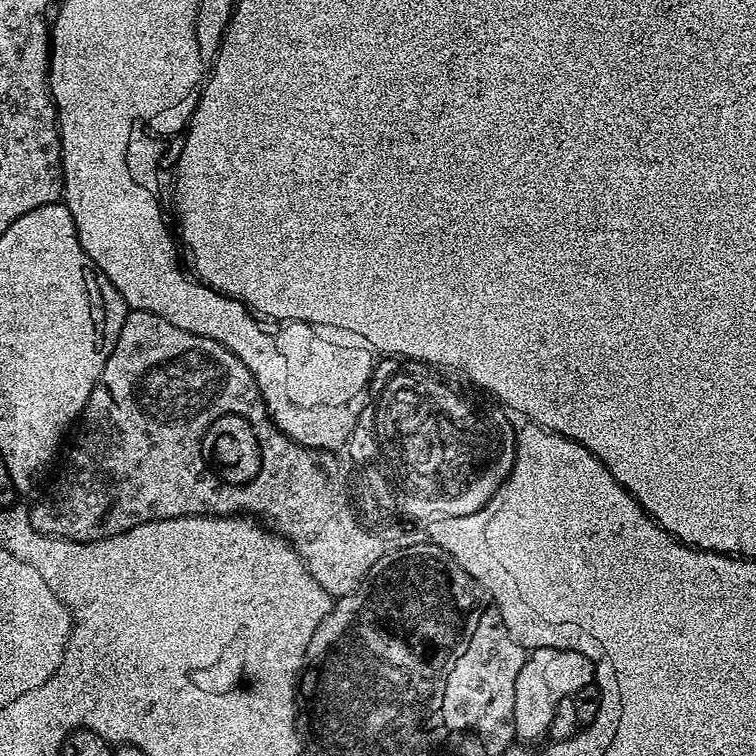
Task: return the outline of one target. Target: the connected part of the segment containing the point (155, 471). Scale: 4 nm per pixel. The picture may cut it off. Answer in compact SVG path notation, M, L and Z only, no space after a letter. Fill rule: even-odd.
M129 311L122 322L122 330L118 334L118 342L114 342L114 350L110 350L110 358L102 370L100 380L94 386L90 398L80 414L78 427L75 429L70 443L62 456L62 463L58 471L51 477L47 485L48 493L40 501L32 504L34 510L34 529L47 536L57 536L63 540L104 540L112 532L124 532L139 524L151 520L169 520L172 516L235 516L247 514L252 518L259 518L271 531L281 535L291 542L293 550L302 558L306 570L333 598L350 594L368 576L368 571L374 566L373 561L382 554L384 547L380 540L365 535L355 526L352 513L348 510L344 495L324 496L324 488L320 488L320 456L324 452L324 464L328 464L331 454L322 448L307 448L295 444L291 438L281 432L272 422L268 414L268 407L260 396L260 387L256 384L254 374L238 357L217 340L202 338L198 334L190 334L186 330L178 330L178 326L170 326L166 318L158 318L158 314L149 312Z

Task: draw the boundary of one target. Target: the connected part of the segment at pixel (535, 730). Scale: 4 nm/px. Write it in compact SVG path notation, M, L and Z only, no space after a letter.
M534 648L525 655L524 665L518 674L518 682L514 682L514 730L516 740L520 742L540 742L549 735L554 712L567 696L574 697L583 687L591 685L596 675L596 667L586 654L574 653L569 648Z

